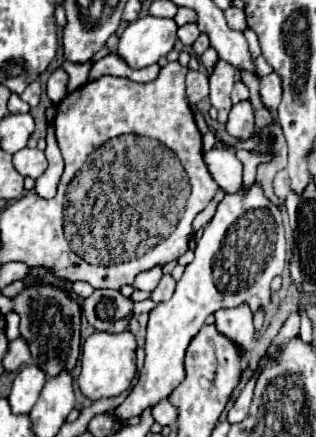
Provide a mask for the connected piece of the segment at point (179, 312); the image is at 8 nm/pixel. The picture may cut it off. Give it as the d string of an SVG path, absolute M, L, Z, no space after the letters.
M258 182L250 188L226 194L218 204L214 218L198 238L194 252L196 258L186 266L174 296L168 302L160 302L150 312L144 368L138 382L130 388L128 398L116 408L116 416L122 420L140 416L148 406L168 398L184 380L184 352L204 326L208 314L214 314L220 308L238 306L240 302L248 302L252 312L270 304L270 282L274 276L282 274L286 266L286 238L280 208L264 196Z

